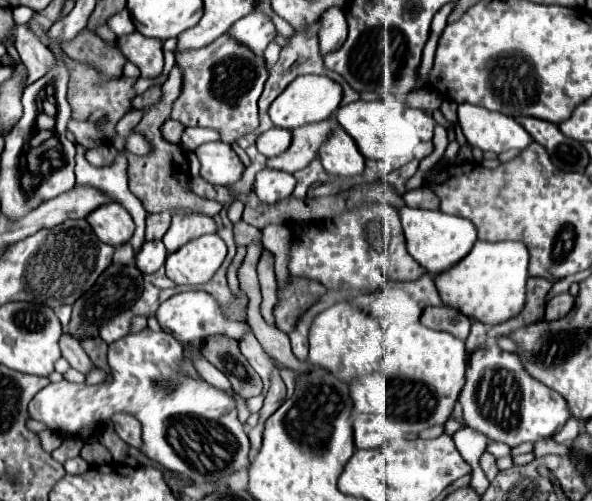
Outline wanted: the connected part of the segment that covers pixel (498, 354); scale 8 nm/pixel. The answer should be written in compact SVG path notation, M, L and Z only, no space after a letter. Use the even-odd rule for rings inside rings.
M486 343L470 351L466 367L466 385L460 393L464 423L492 441L516 447L524 441L540 441L558 433L570 419L564 399L536 381L524 369L516 353L502 351L496 343Z

